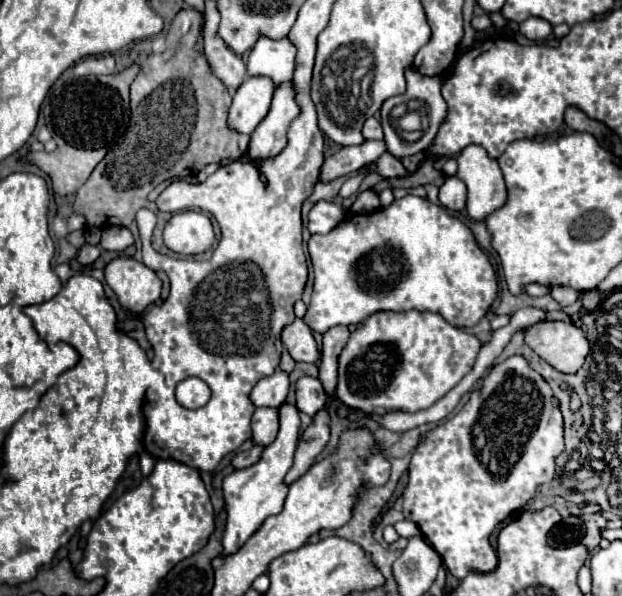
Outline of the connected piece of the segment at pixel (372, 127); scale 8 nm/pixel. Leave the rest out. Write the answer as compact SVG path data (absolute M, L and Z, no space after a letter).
M373 117L373 119L367 119L365 125L363 125L363 135L365 139L373 141L373 139L383 139L383 129L381 129L381 123Z

